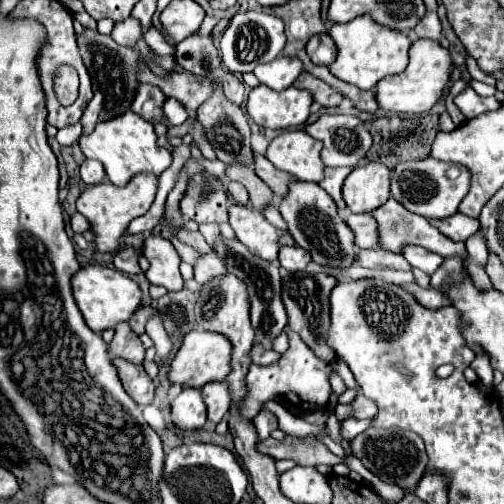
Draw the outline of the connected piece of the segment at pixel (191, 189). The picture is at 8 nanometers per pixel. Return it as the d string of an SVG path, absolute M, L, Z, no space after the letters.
M196 173L180 201L180 211L184 217L202 223L228 223L228 195L224 183L210 173Z

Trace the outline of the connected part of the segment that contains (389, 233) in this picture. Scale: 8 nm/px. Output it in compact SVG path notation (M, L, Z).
M392 197L382 207L374 209L370 215L378 223L378 243L380 243L380 247L384 251L402 253L402 249L406 245L420 245L420 247L426 247L428 251L434 251L434 253L442 255L442 257L448 257L448 255L464 255L464 259L466 259L466 247L464 247L464 243L454 243L452 239L444 237L424 217L412 215L410 211L406 211L404 207L400 207L400 203L396 203L396 199L392 199Z

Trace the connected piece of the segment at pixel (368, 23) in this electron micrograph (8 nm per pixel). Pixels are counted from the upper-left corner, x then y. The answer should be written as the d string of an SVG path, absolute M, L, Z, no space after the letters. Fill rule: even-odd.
M360 15L344 25L332 25L330 37L338 47L338 57L330 65L330 71L338 79L352 83L360 89L374 89L378 81L402 73L408 65L408 49L412 45L408 33L378 25L370 19L370 15Z

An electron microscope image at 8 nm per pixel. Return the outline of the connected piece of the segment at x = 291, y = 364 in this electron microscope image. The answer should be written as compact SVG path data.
M286 327L286 333L290 339L290 349L282 353L276 365L270 365L270 367L250 365L250 371L246 375L246 389L248 389L246 397L236 403L238 413L248 421L262 411L264 403L274 401L276 397L286 397L286 401L292 403L298 411L314 411L314 409L324 409L328 405L328 397L330 397L328 375L332 367L322 359L316 359L316 355L308 351L308 345L294 331L288 331Z

